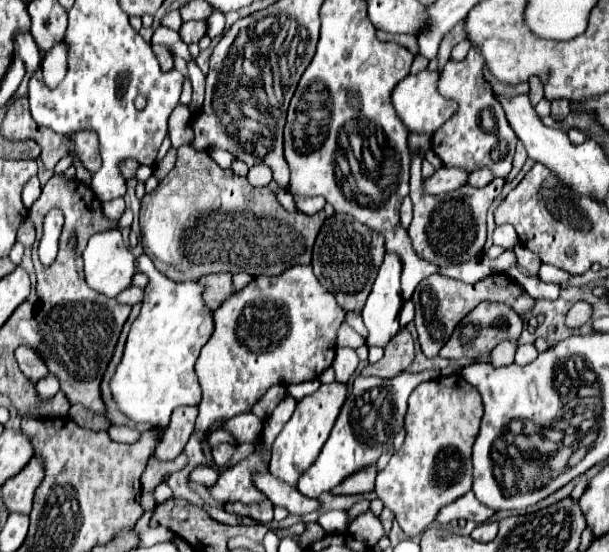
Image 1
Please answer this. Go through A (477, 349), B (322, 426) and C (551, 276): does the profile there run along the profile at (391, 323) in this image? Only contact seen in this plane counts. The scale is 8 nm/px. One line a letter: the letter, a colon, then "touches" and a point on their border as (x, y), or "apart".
A: apart
B: apart
C: apart

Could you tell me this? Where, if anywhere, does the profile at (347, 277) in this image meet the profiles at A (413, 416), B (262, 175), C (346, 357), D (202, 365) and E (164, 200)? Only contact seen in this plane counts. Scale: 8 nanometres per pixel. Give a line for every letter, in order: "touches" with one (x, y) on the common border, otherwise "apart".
A: apart
B: apart
C: apart
D: touches (326, 289)
E: touches (315, 240)

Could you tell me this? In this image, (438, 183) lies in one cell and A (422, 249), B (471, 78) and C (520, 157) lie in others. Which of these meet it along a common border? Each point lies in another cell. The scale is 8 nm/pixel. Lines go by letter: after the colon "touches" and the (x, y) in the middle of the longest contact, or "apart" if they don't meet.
A: touches (440, 193)
B: touches (456, 167)
C: apart

